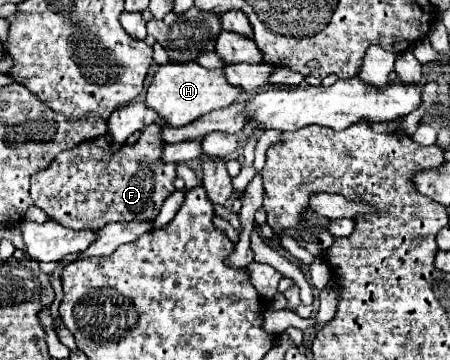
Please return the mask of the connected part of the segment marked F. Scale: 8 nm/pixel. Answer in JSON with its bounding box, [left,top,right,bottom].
[31,123,175,231]

